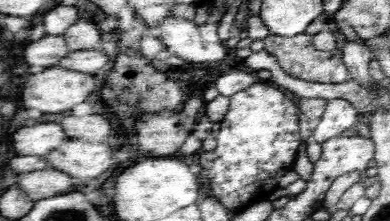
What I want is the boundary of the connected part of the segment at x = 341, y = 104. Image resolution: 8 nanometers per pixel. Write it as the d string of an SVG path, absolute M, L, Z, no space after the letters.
M335 98L327 102L325 114L319 122L319 126L313 130L313 140L317 144L325 144L325 140L339 136L345 130L355 128L355 122L359 118L359 112L351 106L351 102L343 98Z

